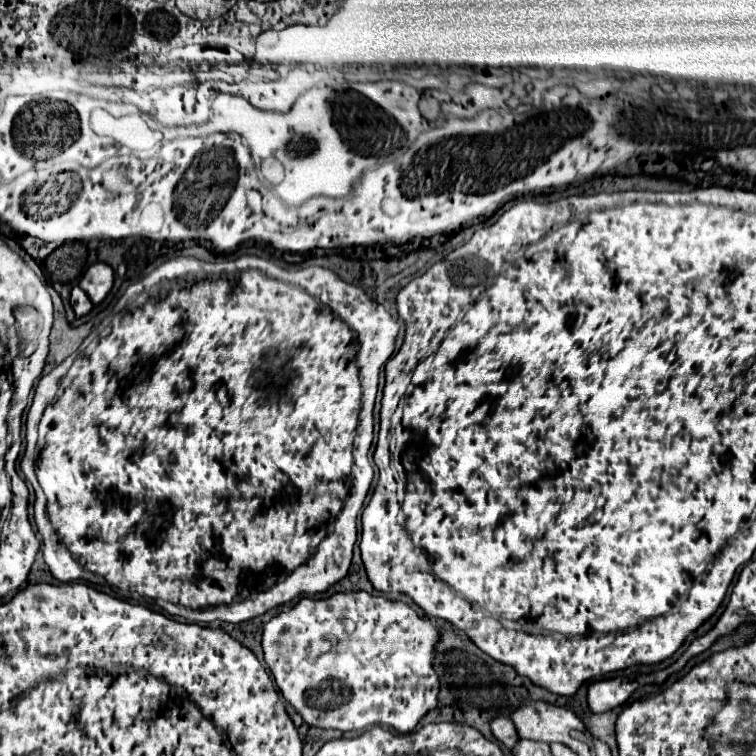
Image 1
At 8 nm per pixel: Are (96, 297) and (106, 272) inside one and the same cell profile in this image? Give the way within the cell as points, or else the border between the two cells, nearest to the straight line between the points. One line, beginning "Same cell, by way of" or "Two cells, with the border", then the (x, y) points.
Same cell, by way of (105, 287)

